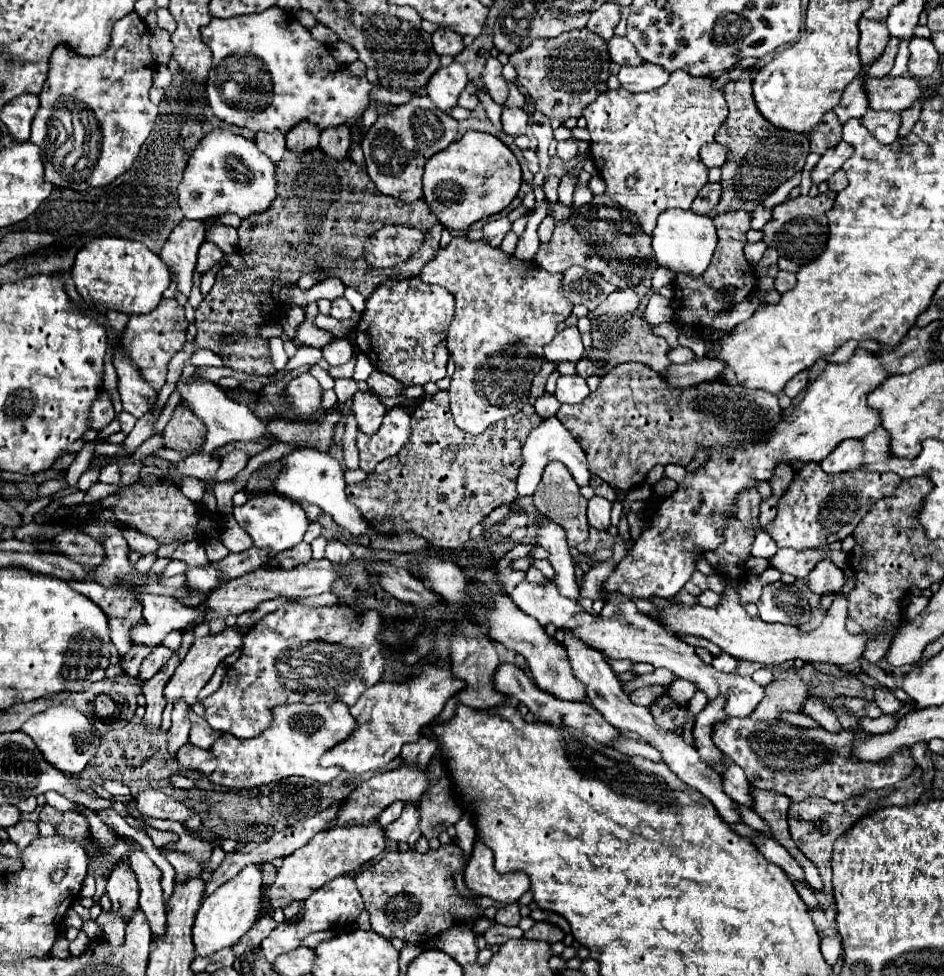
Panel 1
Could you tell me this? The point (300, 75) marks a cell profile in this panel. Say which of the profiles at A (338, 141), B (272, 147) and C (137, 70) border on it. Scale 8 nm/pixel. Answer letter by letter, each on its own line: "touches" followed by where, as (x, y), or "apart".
A: touches (336, 124)
B: touches (271, 131)
C: apart

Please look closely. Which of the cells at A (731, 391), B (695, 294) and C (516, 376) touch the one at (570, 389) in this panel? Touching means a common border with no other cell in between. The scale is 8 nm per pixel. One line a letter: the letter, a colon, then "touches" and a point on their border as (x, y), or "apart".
A: touches (576, 403)
B: apart
C: apart

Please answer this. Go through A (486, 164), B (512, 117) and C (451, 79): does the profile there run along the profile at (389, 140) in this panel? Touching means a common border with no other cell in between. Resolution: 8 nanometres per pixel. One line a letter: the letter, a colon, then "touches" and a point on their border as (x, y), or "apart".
A: touches (426, 162)
B: apart
C: touches (436, 105)

